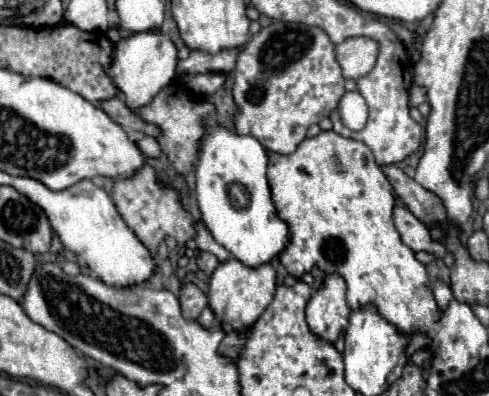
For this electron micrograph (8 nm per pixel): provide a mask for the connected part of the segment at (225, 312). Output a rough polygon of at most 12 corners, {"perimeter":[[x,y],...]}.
{"perimeter":[[220,263],[208,305],[238,361],[276,291],[272,265]]}

